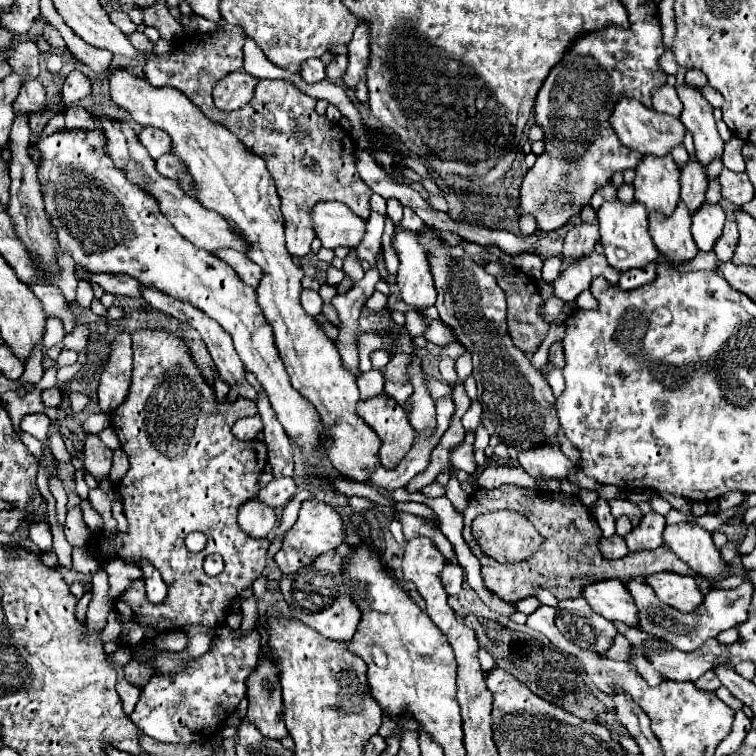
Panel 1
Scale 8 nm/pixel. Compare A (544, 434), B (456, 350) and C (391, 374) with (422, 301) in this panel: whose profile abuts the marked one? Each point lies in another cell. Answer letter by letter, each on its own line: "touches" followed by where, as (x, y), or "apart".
A: touches (429, 267)
B: apart
C: apart

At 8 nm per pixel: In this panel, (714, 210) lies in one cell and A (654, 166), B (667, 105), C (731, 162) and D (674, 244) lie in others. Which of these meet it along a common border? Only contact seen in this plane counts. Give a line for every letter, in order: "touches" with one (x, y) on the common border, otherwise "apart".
A: apart
B: apart
C: apart
D: touches (691, 233)

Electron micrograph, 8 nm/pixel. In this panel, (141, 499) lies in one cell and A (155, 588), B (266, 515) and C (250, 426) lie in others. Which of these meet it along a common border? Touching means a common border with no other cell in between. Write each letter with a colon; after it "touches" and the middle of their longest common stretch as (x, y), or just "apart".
A: touches (163, 581)
B: touches (239, 524)
C: touches (235, 435)

